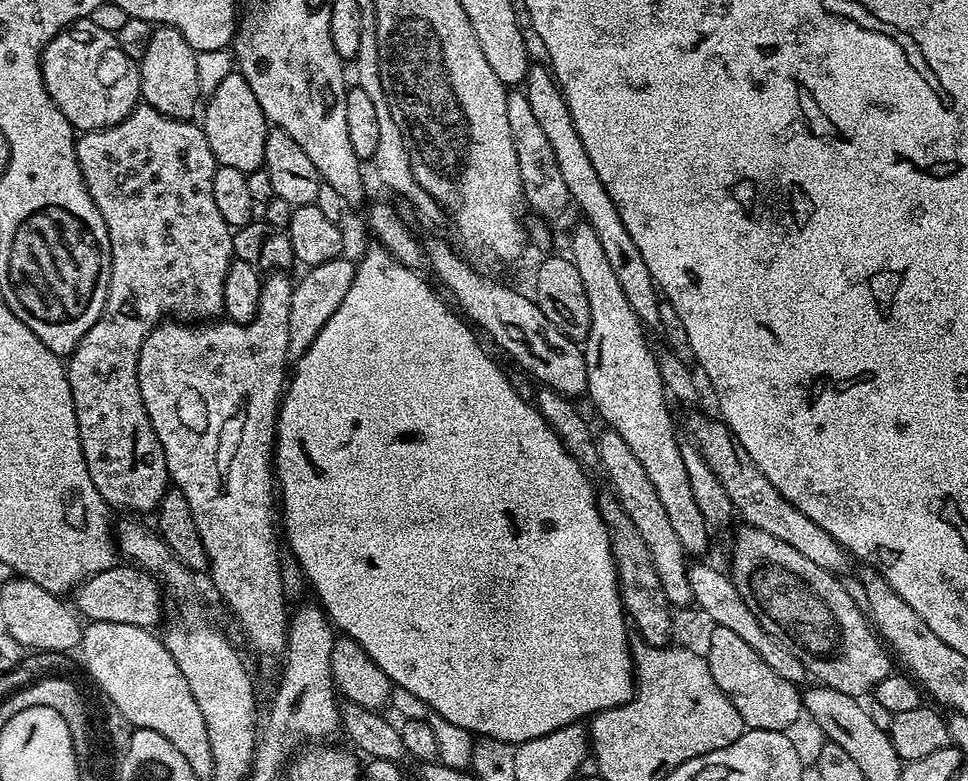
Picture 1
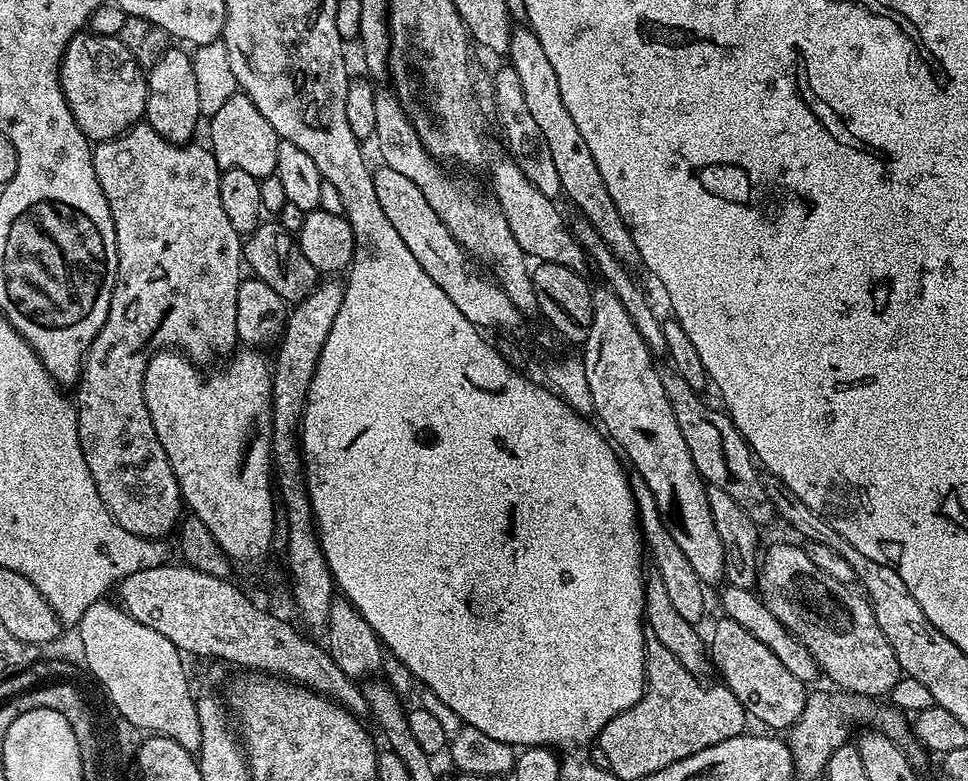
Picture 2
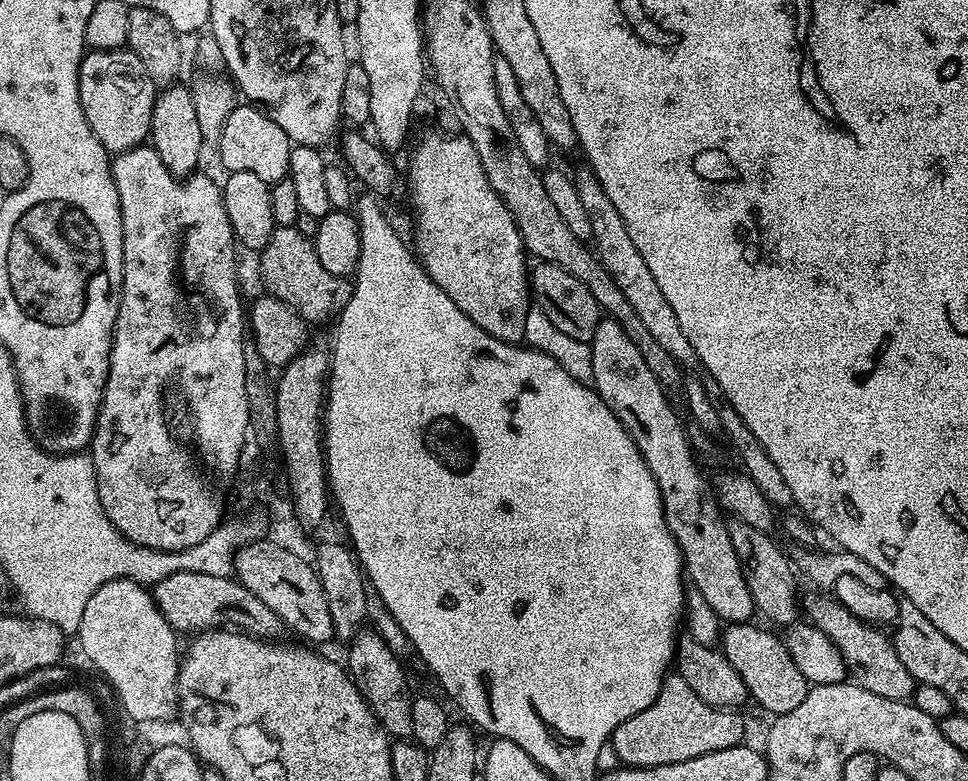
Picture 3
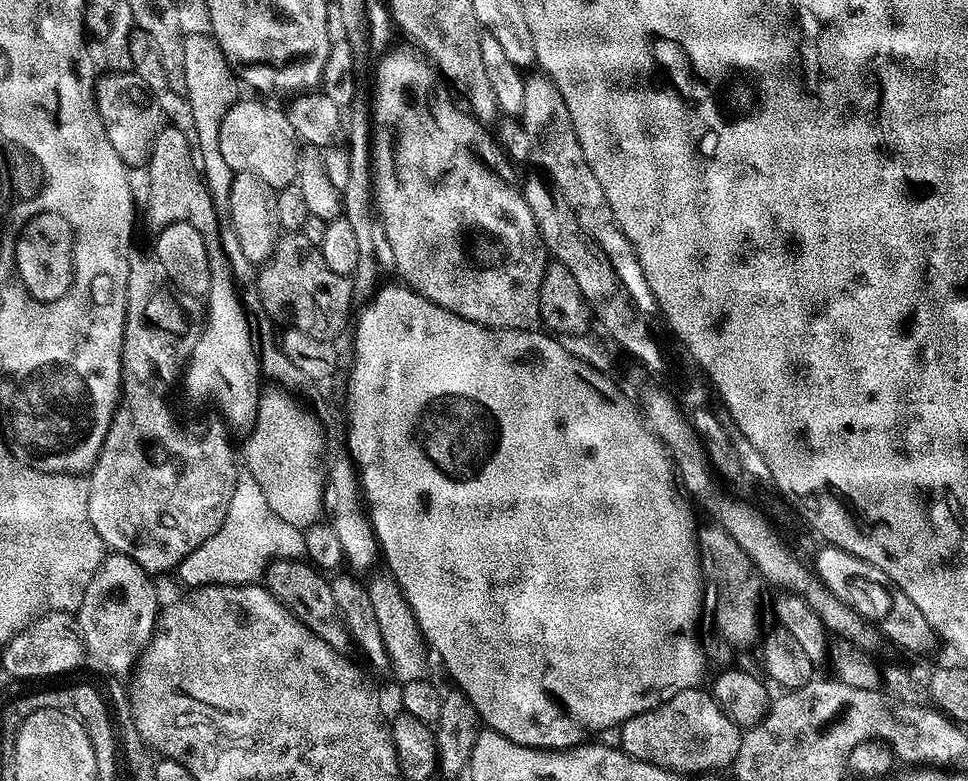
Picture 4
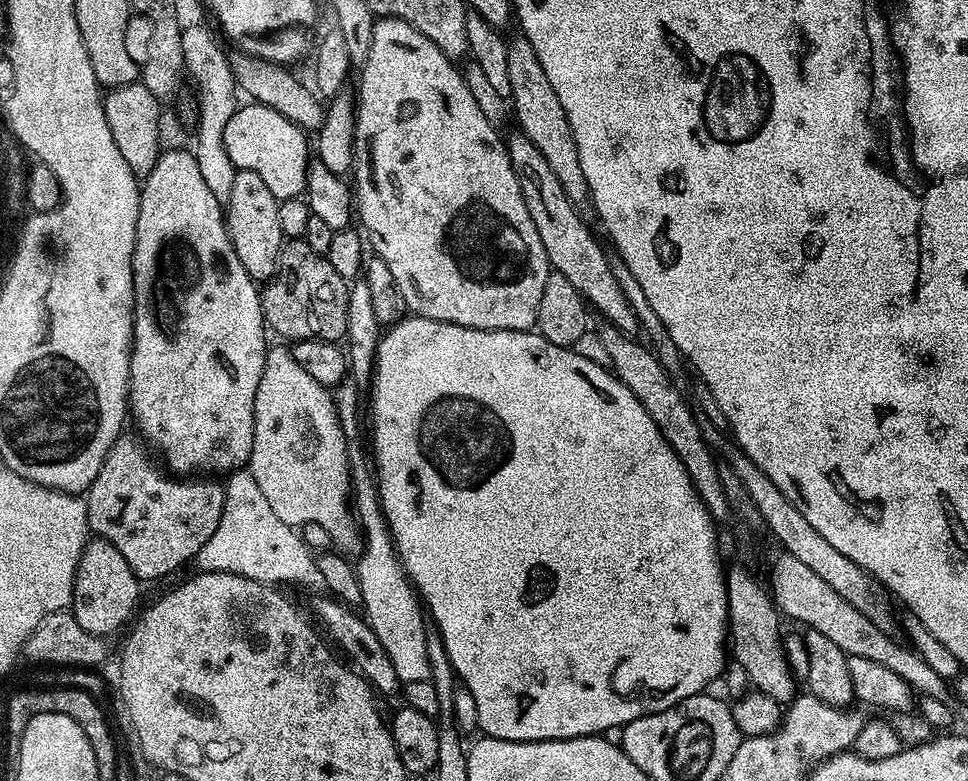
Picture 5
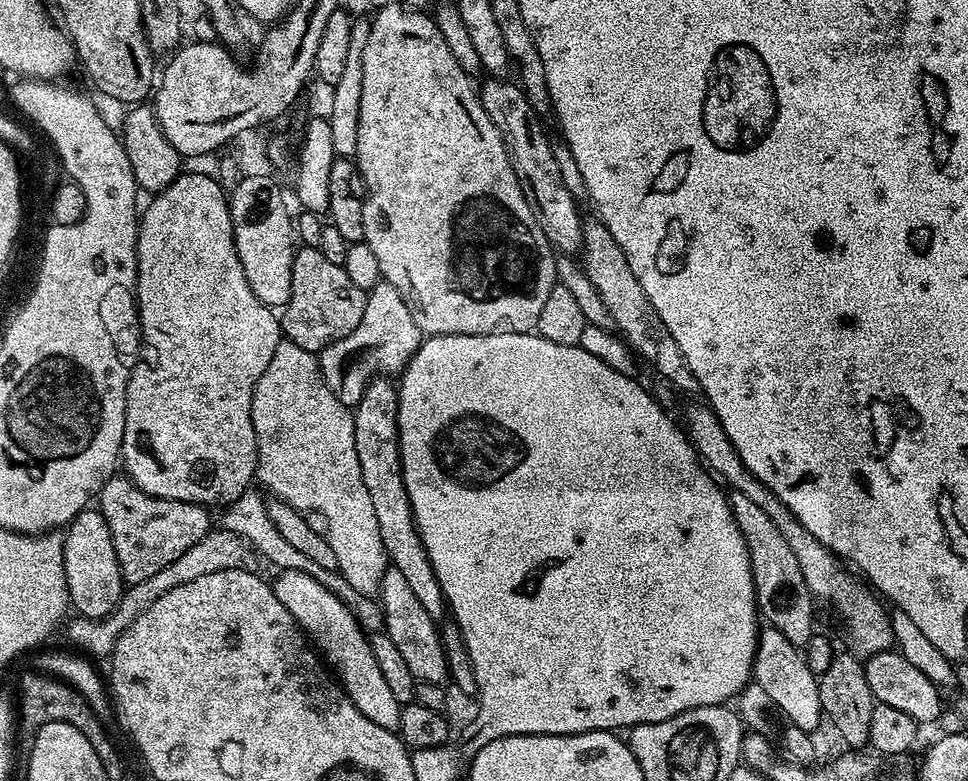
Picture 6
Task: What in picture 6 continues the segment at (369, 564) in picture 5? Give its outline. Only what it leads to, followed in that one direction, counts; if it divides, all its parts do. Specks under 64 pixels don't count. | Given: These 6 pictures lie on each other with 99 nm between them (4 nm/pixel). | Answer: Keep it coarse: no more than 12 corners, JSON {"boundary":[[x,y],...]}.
{"boundary":[[389,566],[378,585],[384,631],[412,677],[449,675],[437,621]]}

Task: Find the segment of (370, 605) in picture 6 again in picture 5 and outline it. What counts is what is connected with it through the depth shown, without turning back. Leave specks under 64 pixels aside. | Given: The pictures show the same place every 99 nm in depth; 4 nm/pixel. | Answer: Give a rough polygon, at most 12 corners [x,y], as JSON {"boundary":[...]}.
{"boundary":[[254,474],[224,484],[202,572],[326,589],[303,535],[266,502]]}

